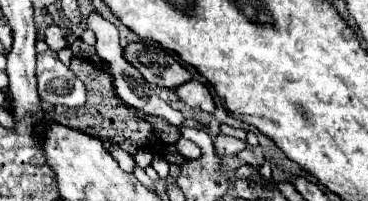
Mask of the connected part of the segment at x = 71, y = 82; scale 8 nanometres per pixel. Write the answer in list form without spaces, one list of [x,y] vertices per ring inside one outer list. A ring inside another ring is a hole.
[[[51,49],[37,55],[37,89],[39,97],[51,105],[81,107],[87,99],[83,81]]]

